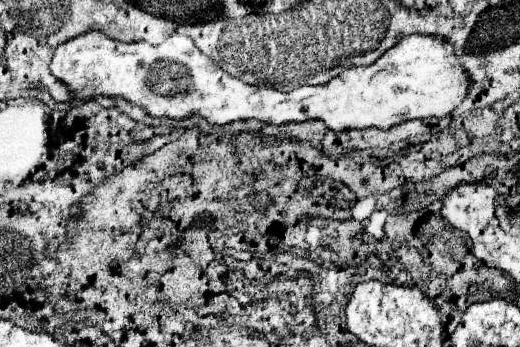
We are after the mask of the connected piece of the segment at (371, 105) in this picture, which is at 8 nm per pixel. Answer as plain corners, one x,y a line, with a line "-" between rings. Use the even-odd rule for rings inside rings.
87,31
55,49
51,61
51,73
65,83
73,99
93,99
93,97
121,97
131,105
141,107
151,117
167,117
175,121
203,117
209,125
229,125
233,121
249,121
257,119
271,125
285,125
285,123
303,123
309,119
323,121
331,131
341,133
349,129
391,129
393,125
411,121
411,119
427,119
427,117
443,117
451,113
455,107
461,105
467,87
469,75
457,65
453,45
439,37
429,35
409,35
399,41
393,49
389,49
381,59
367,67
349,67
333,77
325,85
303,85
291,93
283,93
277,89
255,87
249,85
225,69
215,65
207,55
203,55
195,43
187,35
171,35
161,45
149,45
145,41
137,43
121,43
109,39
101,31

